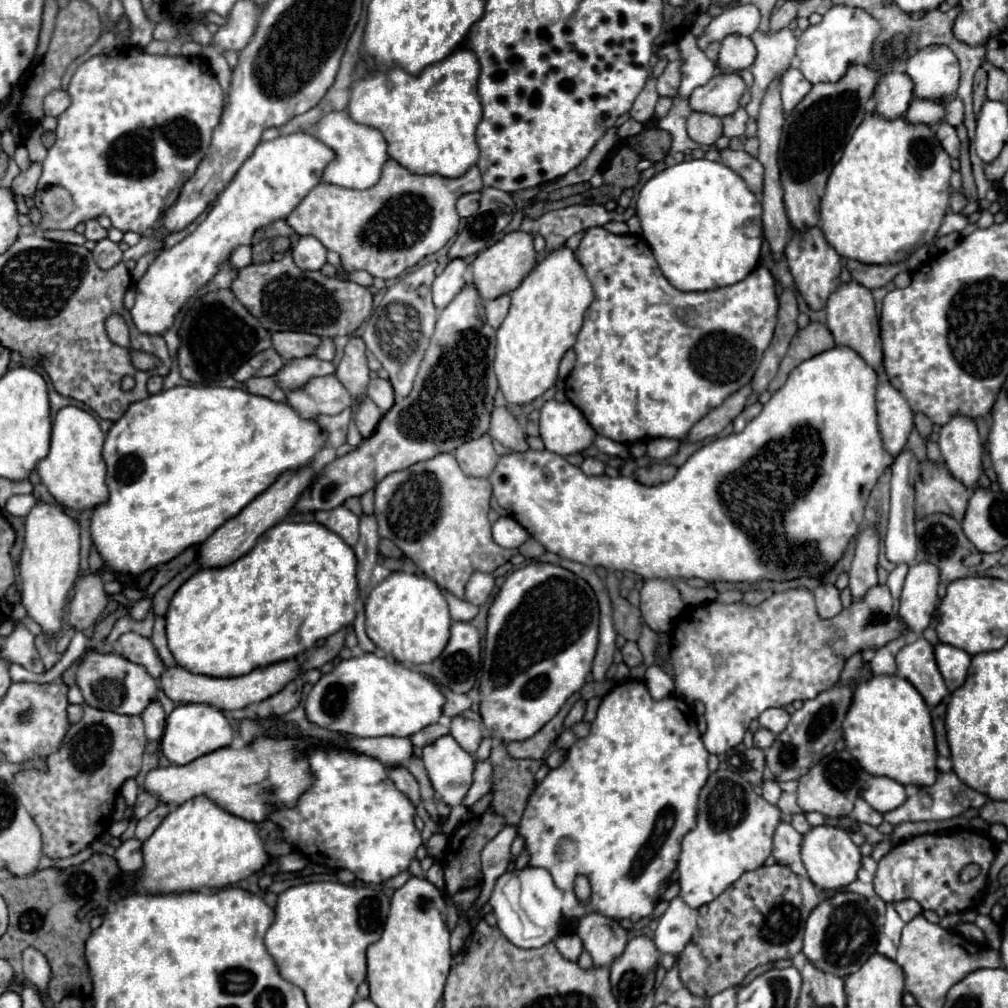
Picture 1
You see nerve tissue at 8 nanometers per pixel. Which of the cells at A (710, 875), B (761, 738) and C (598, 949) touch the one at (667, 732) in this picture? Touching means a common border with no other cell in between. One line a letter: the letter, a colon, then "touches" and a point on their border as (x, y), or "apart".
A: touches (696, 821)
B: apart
C: touches (600, 914)

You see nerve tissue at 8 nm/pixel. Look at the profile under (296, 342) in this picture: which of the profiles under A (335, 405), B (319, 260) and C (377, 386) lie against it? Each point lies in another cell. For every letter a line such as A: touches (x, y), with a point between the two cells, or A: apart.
A: apart
B: apart
C: apart

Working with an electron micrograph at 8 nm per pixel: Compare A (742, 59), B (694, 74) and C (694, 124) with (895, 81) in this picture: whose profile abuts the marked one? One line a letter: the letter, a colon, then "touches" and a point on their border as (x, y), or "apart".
A: apart
B: apart
C: apart

